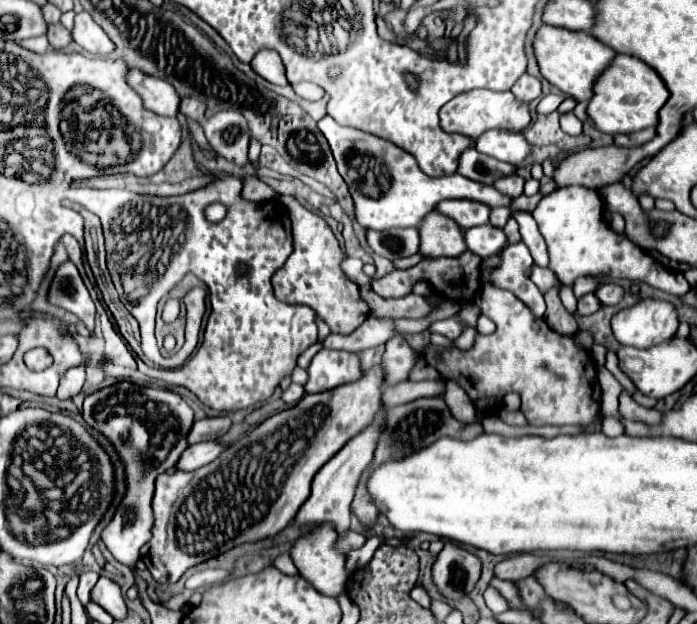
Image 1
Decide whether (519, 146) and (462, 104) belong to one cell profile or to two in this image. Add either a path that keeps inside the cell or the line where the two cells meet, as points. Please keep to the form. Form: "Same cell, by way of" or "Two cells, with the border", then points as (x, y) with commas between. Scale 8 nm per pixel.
Two cells, with the border (474, 140), (477, 140), (485, 131), (488, 131), (489, 129), (507, 128), (511, 131), (523, 132)

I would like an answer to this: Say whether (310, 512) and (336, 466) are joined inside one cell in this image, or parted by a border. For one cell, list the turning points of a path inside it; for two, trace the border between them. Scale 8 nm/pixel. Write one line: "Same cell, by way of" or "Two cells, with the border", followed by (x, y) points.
Same cell, by way of (319, 489)

